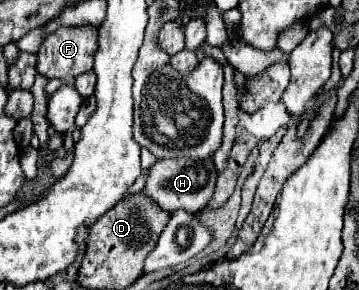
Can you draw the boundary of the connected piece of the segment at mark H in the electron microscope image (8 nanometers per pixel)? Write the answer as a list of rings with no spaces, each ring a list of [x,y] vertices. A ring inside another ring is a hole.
[[[179,157],[179,159],[159,159],[147,177],[145,193],[159,203],[161,209],[175,213],[175,209],[189,209],[191,213],[199,213],[211,199],[217,171],[215,167],[203,167],[205,161],[193,159],[193,157]]]

